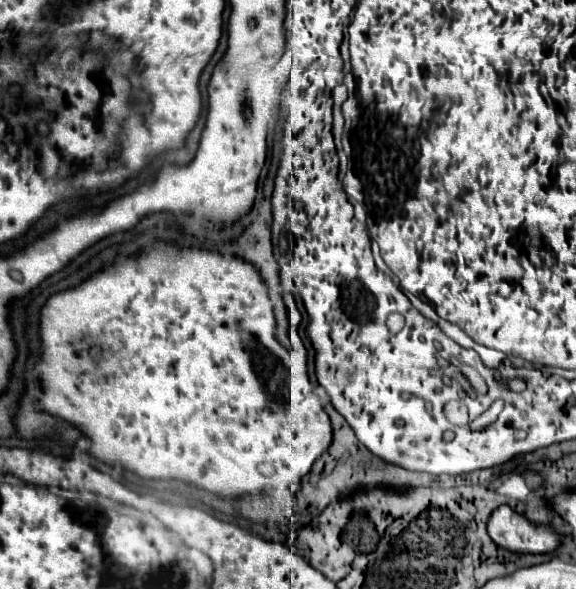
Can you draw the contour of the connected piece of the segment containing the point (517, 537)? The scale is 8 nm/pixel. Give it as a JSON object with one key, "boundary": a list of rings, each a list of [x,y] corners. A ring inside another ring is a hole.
{"boundary":[[[509,505],[497,507],[489,521],[489,537],[503,549],[519,553],[547,553],[557,549],[559,533],[545,525],[533,525]]]}

